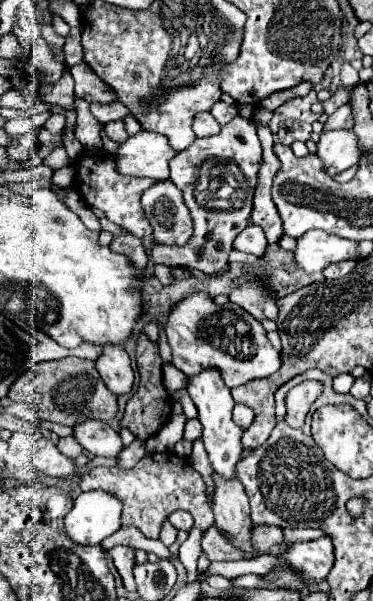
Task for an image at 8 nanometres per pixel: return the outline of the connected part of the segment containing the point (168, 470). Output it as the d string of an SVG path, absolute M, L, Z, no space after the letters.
M173 451L165 453L147 453L133 469L123 471L119 467L97 467L91 473L83 475L79 481L81 491L101 489L111 495L117 495L117 499L123 503L121 513L121 525L137 527L145 537L157 539L161 523L175 511L175 509L189 509L193 515L193 567L197 565L195 551L201 549L201 537L205 527L213 523L213 511L211 503L205 495L205 481L201 473L197 473L189 461L173 455Z

